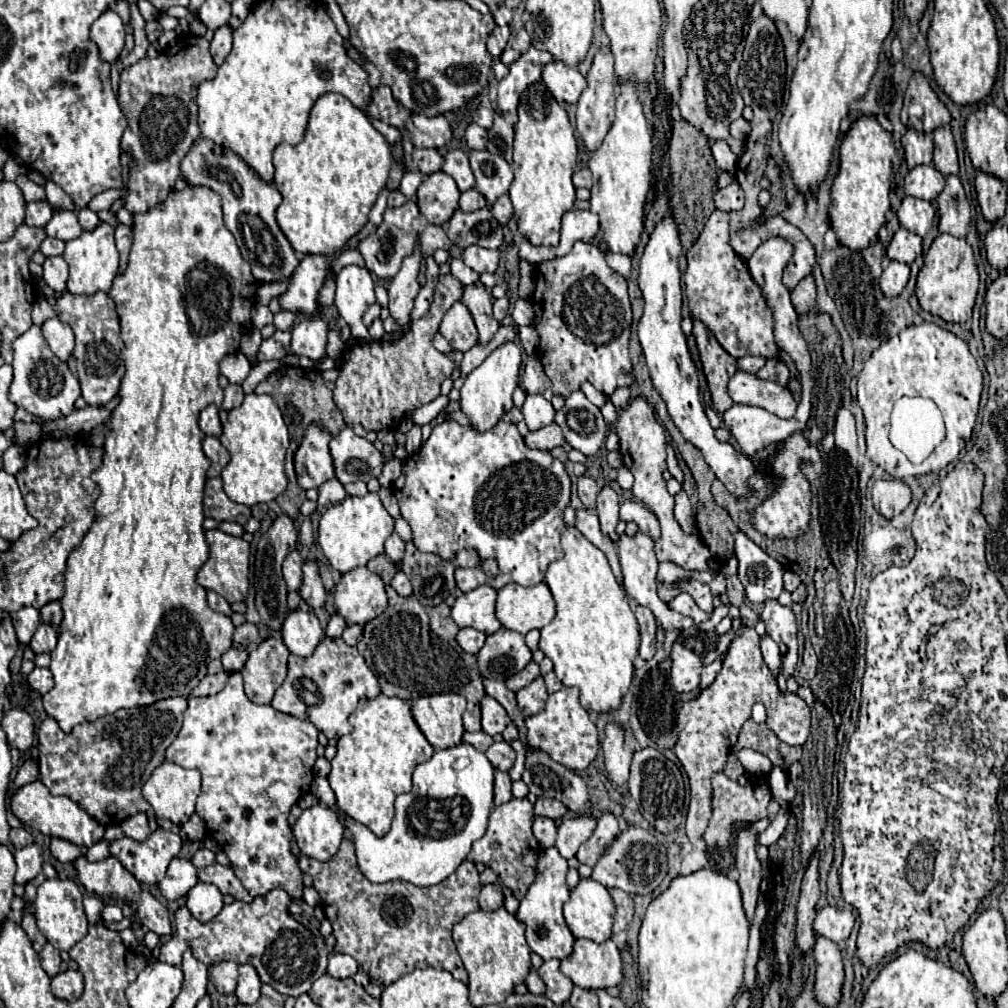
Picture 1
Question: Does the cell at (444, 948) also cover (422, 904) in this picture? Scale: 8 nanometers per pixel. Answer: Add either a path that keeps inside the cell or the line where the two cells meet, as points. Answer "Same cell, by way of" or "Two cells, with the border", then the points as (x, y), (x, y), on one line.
Same cell, by way of (447, 940)

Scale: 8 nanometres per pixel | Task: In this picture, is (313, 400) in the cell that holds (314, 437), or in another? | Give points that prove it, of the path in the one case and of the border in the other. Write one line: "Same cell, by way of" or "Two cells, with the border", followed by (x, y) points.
Two cells, with the border (299, 438), (304, 436), (310, 424), (317, 424), (321, 429), (332, 434)

